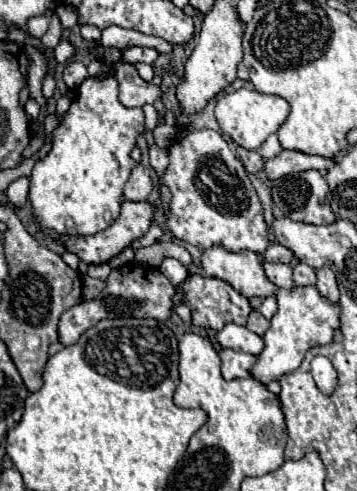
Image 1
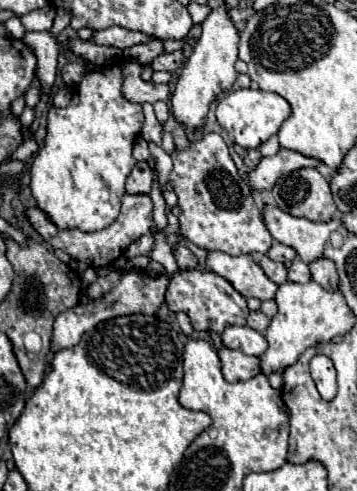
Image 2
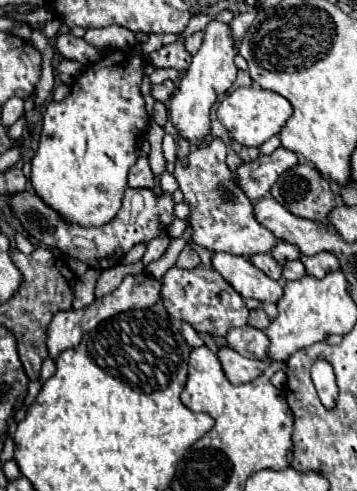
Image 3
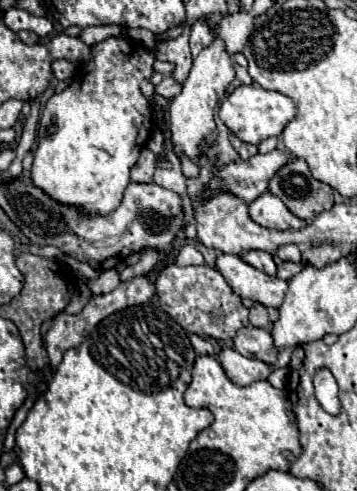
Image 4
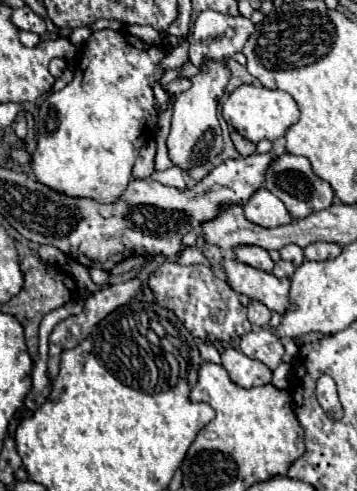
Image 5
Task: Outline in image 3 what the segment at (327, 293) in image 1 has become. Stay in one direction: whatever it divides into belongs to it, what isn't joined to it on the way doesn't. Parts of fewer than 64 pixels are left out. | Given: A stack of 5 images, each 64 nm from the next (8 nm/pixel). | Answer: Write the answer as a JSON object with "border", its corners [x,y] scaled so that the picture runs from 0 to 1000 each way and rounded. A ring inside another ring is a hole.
{"border":[[[896,513],[896,517],[885,517],[885,521],[852,521],[846,534],[852,534],[863,558],[880,562],[880,566],[896,566],[896,570],[902,570],[913,558],[947,550],[947,530],[941,530],[941,521],[930,521],[924,513]]]}

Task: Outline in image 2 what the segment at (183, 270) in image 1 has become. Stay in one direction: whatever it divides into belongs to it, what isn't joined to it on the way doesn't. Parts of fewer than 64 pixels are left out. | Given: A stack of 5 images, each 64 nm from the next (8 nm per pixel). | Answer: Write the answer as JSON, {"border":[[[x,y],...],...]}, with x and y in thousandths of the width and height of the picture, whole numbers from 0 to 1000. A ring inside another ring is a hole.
{"border":[[[437,477],[437,501],[431,501],[420,525],[437,530],[437,534],[448,534],[465,546],[465,558],[476,566],[504,554],[493,530],[487,530],[487,517],[482,517],[482,501],[465,493],[465,481],[459,477]]]}

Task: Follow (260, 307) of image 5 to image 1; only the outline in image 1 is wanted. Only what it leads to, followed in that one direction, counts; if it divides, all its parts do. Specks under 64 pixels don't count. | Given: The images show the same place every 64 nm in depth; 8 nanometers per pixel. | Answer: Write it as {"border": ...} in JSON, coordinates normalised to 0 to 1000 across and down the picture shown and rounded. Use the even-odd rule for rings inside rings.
{"border":[[[706,631],[700,644],[695,644],[695,656],[689,656],[689,668],[706,672],[711,680],[723,680],[723,684],[739,684],[739,676],[751,672],[751,660],[756,660],[756,656],[751,656],[728,635]]]}

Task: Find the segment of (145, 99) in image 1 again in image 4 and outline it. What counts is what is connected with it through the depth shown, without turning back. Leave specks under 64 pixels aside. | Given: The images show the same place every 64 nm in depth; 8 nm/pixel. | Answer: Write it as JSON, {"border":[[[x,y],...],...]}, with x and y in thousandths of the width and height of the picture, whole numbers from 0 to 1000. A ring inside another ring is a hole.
{"border":[[[465,155],[465,159],[437,175],[437,191],[459,196],[465,204],[482,204],[504,183],[510,183],[510,171],[493,167],[482,155]]]}

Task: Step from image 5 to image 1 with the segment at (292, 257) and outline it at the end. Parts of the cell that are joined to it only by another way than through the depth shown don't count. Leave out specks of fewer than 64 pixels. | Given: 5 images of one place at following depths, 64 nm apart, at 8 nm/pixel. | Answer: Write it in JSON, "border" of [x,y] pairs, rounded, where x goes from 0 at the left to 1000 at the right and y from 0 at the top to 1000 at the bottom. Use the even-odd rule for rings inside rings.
{"border":[[[756,497],[745,509],[739,509],[739,525],[745,534],[796,534],[807,538],[818,530],[818,513],[807,505],[796,505],[790,497]]]}

